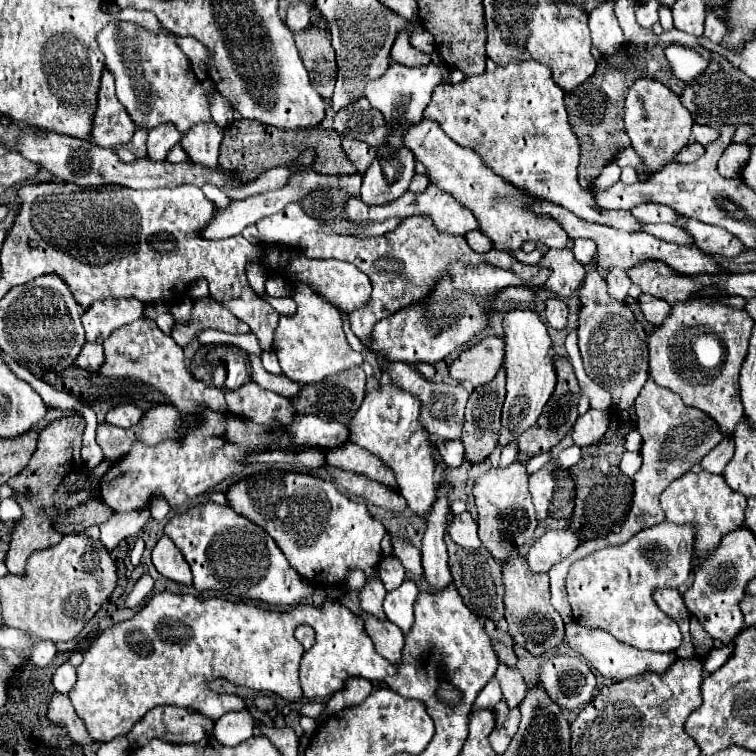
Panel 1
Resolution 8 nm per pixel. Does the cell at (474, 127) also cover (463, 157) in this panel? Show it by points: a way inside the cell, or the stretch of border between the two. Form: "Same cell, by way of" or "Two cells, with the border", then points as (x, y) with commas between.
Two cells, with the border (424, 117), (436, 120), (443, 129), (443, 132), (451, 140), (457, 142), (459, 146), (475, 150), (506, 181), (515, 186), (520, 186), (534, 195)

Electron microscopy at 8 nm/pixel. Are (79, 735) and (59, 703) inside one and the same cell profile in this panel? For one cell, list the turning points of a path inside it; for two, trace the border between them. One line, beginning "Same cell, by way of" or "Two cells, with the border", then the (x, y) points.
Same cell, by way of (68, 719)

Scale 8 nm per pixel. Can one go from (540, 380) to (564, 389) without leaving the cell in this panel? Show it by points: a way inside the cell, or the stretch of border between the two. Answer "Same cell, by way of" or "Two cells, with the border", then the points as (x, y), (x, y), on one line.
Two cells, with the border (515, 440), (538, 422), (543, 408), (547, 405), (555, 389), (556, 372), (553, 366), (555, 358)

